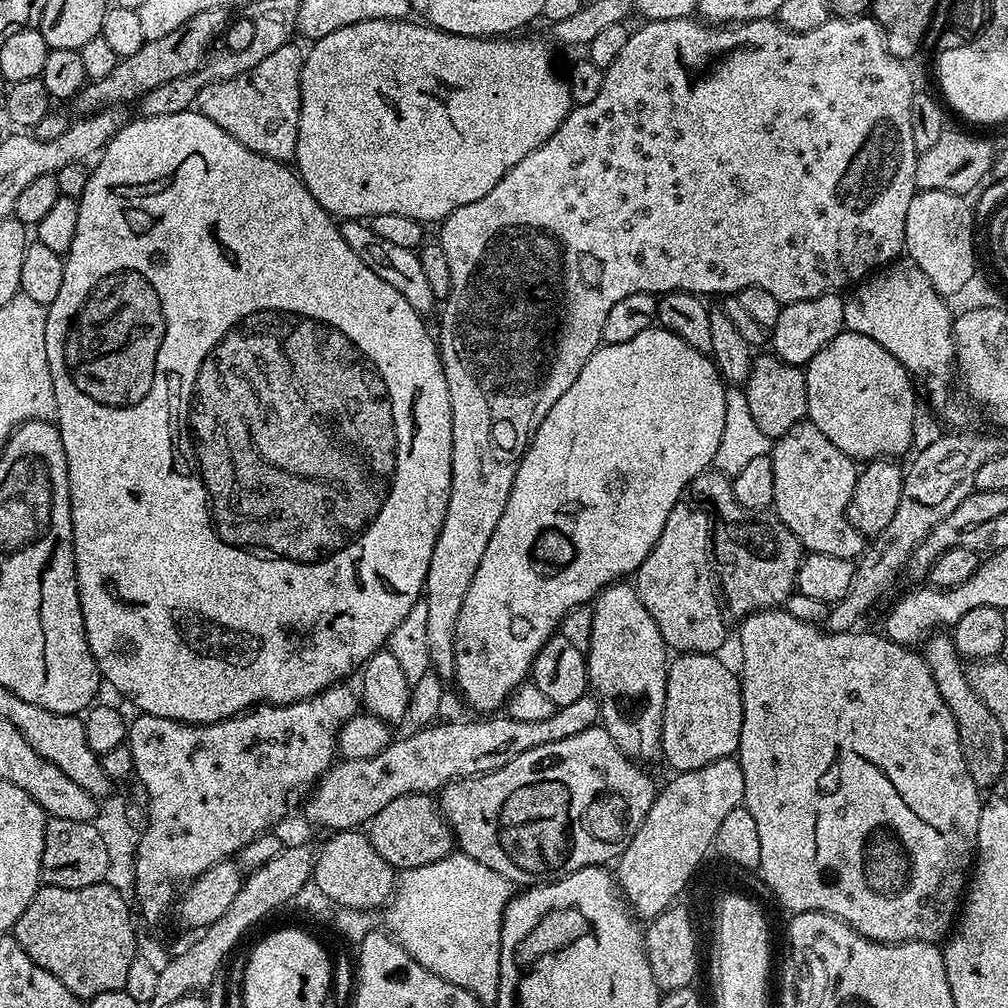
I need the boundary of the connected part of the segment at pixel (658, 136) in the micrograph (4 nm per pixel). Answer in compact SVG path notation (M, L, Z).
M865 14L847 18L829 18L825 24L818 26L818 30L810 30L809 32L791 32L788 28L783 28L775 19L751 20L745 24L717 26L701 22L696 18L687 20L674 18L673 20L649 20L641 23L641 25L637 32L635 29L629 35L626 46L622 46L621 52L618 53L618 58L614 58L614 62L609 68L604 69L602 90L598 90L598 98L594 98L594 102L575 105L562 122L559 130L542 146L538 146L538 150L526 154L526 158L522 158L522 162L514 165L501 178L498 186L494 186L494 190L490 190L490 194L482 194L482 198L478 198L478 202L466 202L466 206L458 206L458 210L451 212L439 225L438 243L442 246L442 254L446 254L446 262L450 265L450 294L442 301L444 313L440 316L438 347L440 349L440 361L446 374L446 386L450 390L452 477L450 478L450 502L446 506L446 518L442 522L438 542L434 542L434 554L430 554L430 570L424 579L422 599L426 602L426 635L428 649L430 650L430 662L432 663L431 671L436 672L442 678L455 677L454 638L456 637L458 610L462 610L462 598L466 598L466 590L470 590L474 570L478 570L478 562L482 562L482 554L486 554L490 534L494 534L494 526L498 526L498 518L502 518L502 510L506 510L506 498L510 498L510 490L514 486L516 465L519 464L521 456L524 455L524 451L527 450L528 444L532 441L532 436L538 430L542 418L546 418L550 406L554 406L554 402L558 402L558 398L562 398L562 394L566 394L570 382L574 382L574 378L578 378L578 373L582 370L582 366L586 366L590 354L594 354L596 349L601 347L602 326L605 324L606 314L610 310L610 306L614 306L614 302L622 302L622 298L626 298L626 294L638 294L639 292L663 294L679 290L681 292L694 292L704 298L716 295L723 298L729 294L741 292L744 288L761 288L770 294L774 294L774 298L778 298L781 305L793 304L806 298L818 298L827 292L839 293L841 290L865 279L869 274L893 263L904 252L906 210L910 210L912 197L918 191L914 178L918 153L914 146L914 130L910 130L910 110L912 109L914 87L912 88L912 72L908 69L909 65L905 61L899 60L894 54L890 54L890 50L886 46L884 32L880 29L880 24L875 16Z

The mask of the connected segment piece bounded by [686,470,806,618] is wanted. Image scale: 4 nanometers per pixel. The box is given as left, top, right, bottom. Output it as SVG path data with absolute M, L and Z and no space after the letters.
M709 470L698 474L698 478L688 483L686 492L714 521L710 528L710 536L714 541L714 576L727 611L732 611L736 618L743 618L754 612L764 612L767 608L784 606L788 596L796 592L796 575L806 555L800 539L767 511L752 512L749 508L743 508L734 498L731 479L721 472Z

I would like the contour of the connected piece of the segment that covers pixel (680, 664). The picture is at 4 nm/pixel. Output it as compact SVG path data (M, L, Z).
M685 652L668 665L660 750L662 760L672 767L673 773L698 770L739 749L744 721L740 676L732 673L720 658L706 652Z

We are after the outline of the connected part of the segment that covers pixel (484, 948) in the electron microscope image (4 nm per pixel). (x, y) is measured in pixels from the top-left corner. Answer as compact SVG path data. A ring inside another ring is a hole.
M456 850L451 856L433 864L407 869L399 877L390 909L392 920L400 931L399 942L414 962L438 974L438 978L446 982L462 986L462 990L470 990L479 998L481 1005L492 1006L500 985L500 927L513 895L513 885L505 876L498 874L498 870L490 870L490 866L482 866L482 862Z

